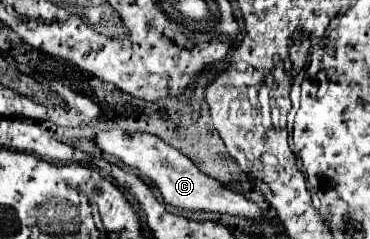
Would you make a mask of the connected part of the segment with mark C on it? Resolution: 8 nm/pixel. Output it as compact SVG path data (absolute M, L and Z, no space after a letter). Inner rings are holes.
M120 130L100 132L96 136L96 144L102 152L118 156L124 164L136 168L140 174L148 176L158 190L166 204L180 208L180 210L194 210L194 212L216 212L216 214L236 214L242 218L252 218L256 222L262 220L262 210L254 202L246 200L242 194L232 192L222 182L212 176L206 176L196 168L196 164L180 154L176 148L162 142L158 136L152 134L124 134Z

